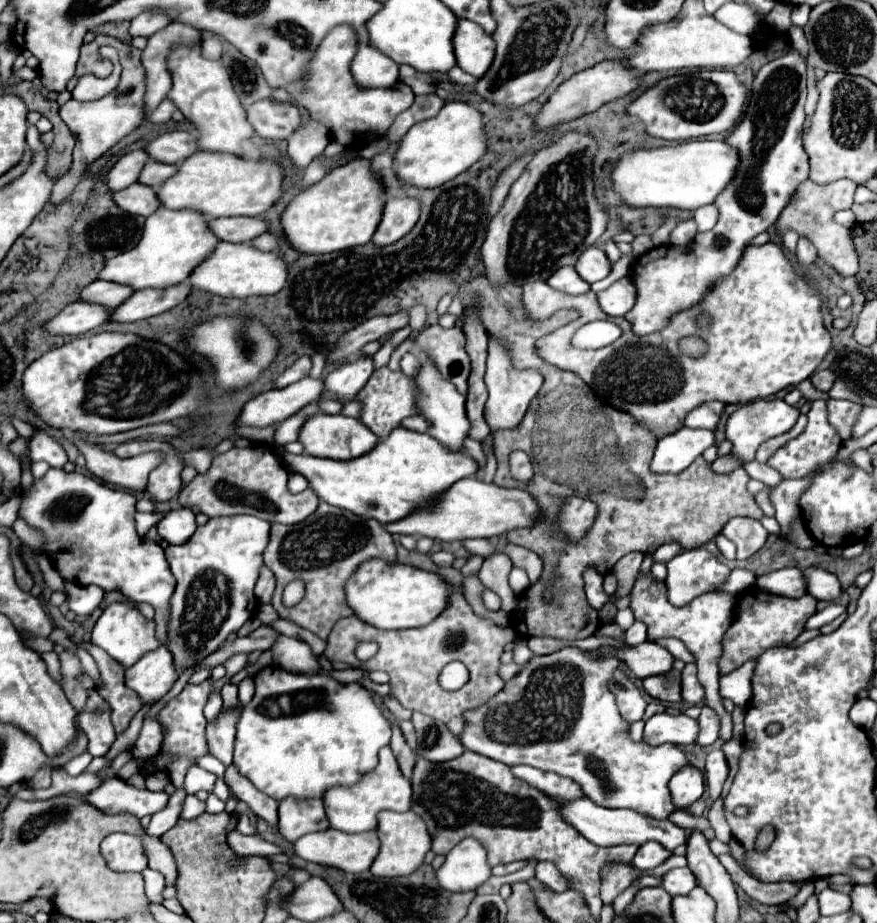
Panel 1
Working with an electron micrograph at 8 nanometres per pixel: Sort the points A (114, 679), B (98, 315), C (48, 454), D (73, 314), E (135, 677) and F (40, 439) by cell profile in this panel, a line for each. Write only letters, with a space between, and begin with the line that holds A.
A
B D
C F
E

